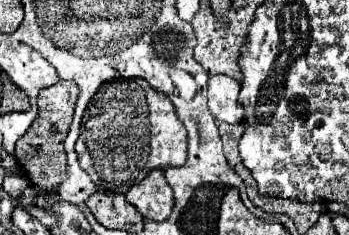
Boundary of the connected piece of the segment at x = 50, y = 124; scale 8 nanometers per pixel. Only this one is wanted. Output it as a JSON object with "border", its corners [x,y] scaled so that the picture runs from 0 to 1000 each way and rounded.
{"border":[[[172,345],[160,362],[120,379],[109,404],[109,498],[46,609],[46,685],[63,711],[69,745],[92,787],[138,821],[160,813],[160,796],[183,762],[189,643],[178,609],[189,591],[189,566],[212,489],[218,413],[223,413],[223,370],[206,345]]]}

